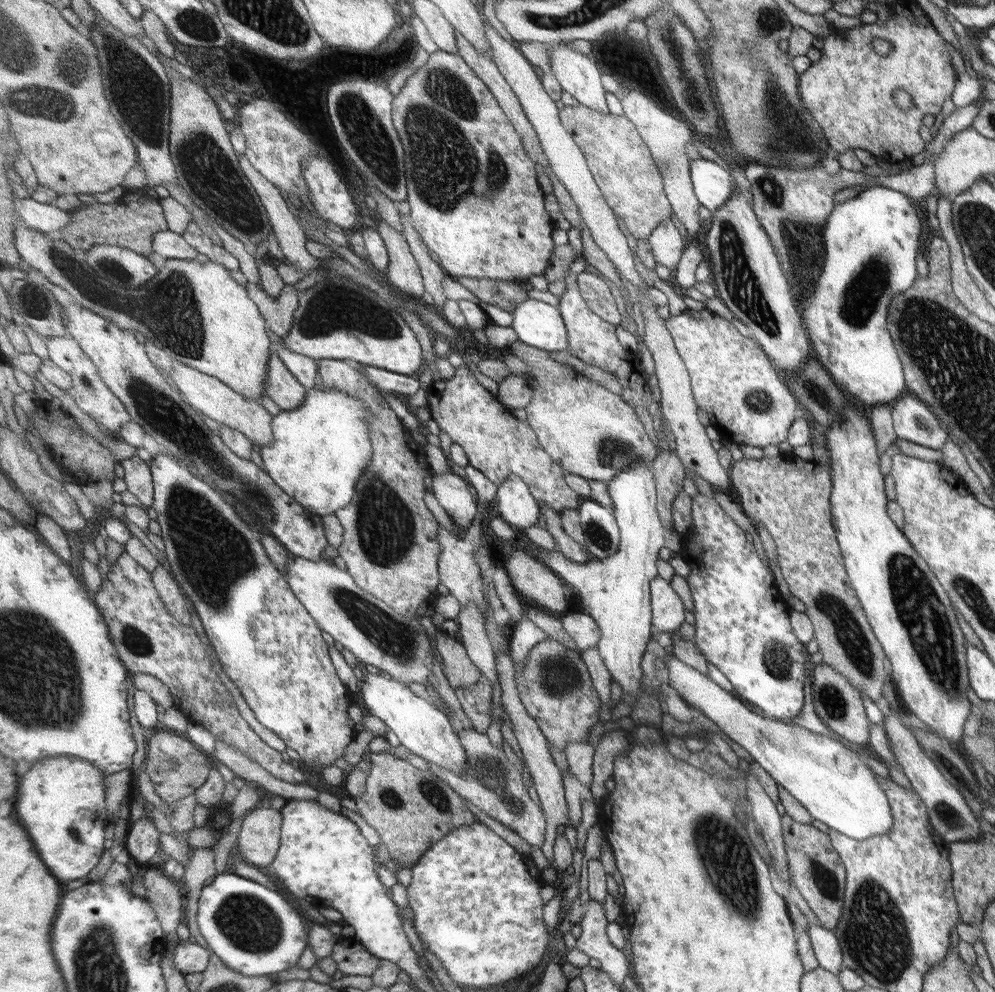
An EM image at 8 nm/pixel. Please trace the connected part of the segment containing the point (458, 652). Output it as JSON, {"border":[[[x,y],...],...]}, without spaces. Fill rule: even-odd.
{"border":[[[438,630],[436,643],[442,657],[442,670],[453,690],[464,686],[473,686],[482,679],[482,672],[471,660],[465,646],[459,640],[455,640]]]}

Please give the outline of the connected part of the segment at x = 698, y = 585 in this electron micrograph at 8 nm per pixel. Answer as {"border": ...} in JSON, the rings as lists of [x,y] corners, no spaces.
{"border":[[[697,493],[692,497],[692,525],[687,536],[682,541],[682,550],[680,552],[681,557],[688,564],[692,570],[686,581],[691,586],[693,591],[693,601],[695,601],[695,624],[696,637],[694,641],[698,645],[698,648],[702,651],[703,656],[707,662],[711,662],[727,680],[732,684],[734,692],[739,694],[741,700],[747,700],[749,704],[759,708],[765,717],[769,717],[775,721],[790,721],[791,718],[795,718],[801,708],[803,708],[803,680],[805,680],[805,658],[803,658],[803,646],[799,644],[798,638],[794,636],[793,628],[789,628],[790,616],[787,616],[787,608],[783,604],[783,600],[779,598],[777,594],[777,588],[773,584],[773,578],[769,576],[767,568],[763,566],[763,560],[757,556],[755,548],[751,542],[745,540],[745,534],[743,530],[739,530],[739,526],[735,526],[735,522],[715,502],[709,497],[703,496],[701,493]]]}

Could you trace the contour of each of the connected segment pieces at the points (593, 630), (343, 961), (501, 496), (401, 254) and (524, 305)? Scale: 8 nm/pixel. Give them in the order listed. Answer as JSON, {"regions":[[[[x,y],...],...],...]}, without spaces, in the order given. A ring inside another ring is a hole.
{"regions":[[[[583,613],[567,614],[562,618],[565,630],[573,638],[579,654],[598,647],[601,641],[601,627],[590,615]]],[[[353,938],[342,939],[334,948],[332,957],[341,973],[349,976],[372,976],[381,958],[371,954],[363,944]]],[[[508,476],[498,487],[495,498],[499,516],[514,530],[537,524],[542,508],[522,476]]],[[[379,217],[378,232],[387,245],[390,254],[390,265],[384,274],[389,282],[410,297],[421,298],[425,294],[426,285],[420,271],[419,263],[414,257],[410,244],[403,233],[397,232],[385,219]]],[[[527,298],[515,308],[511,328],[521,337],[521,341],[535,348],[548,352],[571,350],[568,328],[557,306]]]]}

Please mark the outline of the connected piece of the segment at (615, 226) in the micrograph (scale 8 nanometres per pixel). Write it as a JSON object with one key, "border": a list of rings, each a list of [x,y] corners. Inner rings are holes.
{"border":[[[490,23],[486,24],[486,33],[492,44],[491,56],[493,56],[493,60],[498,64],[502,75],[508,80],[513,92],[519,98],[526,116],[533,124],[533,128],[535,128],[535,132],[537,132],[537,136],[541,140],[543,152],[545,152],[553,172],[557,174],[559,180],[565,184],[568,191],[572,194],[580,208],[585,224],[589,226],[589,230],[592,232],[594,240],[617,265],[617,268],[622,272],[622,276],[637,285],[641,292],[643,289],[651,287],[646,284],[637,272],[634,254],[629,246],[629,241],[627,241],[627,235],[623,233],[617,215],[610,207],[603,191],[591,173],[584,152],[581,151],[573,136],[565,129],[560,118],[560,110],[557,108],[555,100],[545,91],[541,77],[535,74],[533,65],[518,49],[517,43],[509,44],[507,40],[504,40],[495,31],[495,28],[491,27]]]}

